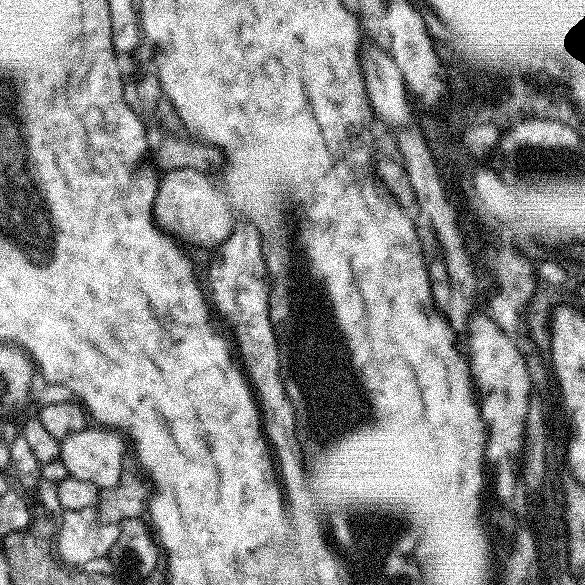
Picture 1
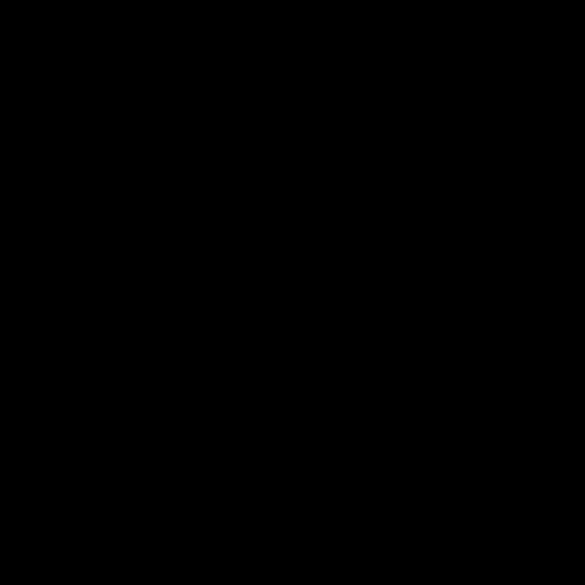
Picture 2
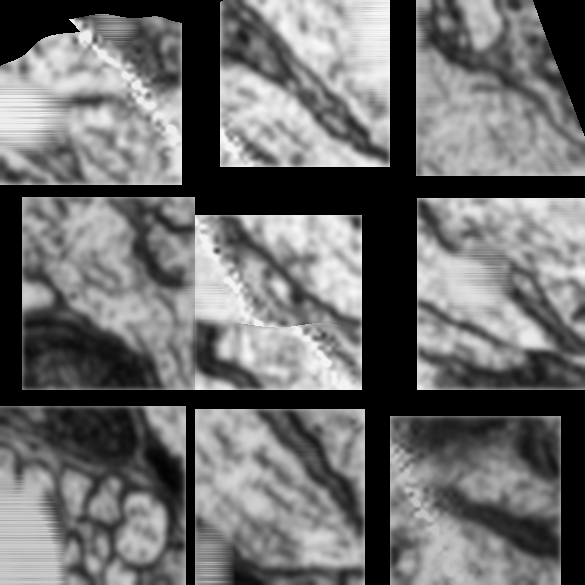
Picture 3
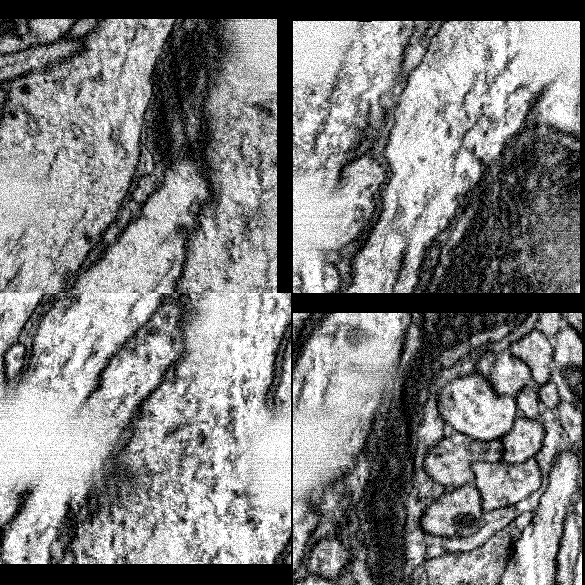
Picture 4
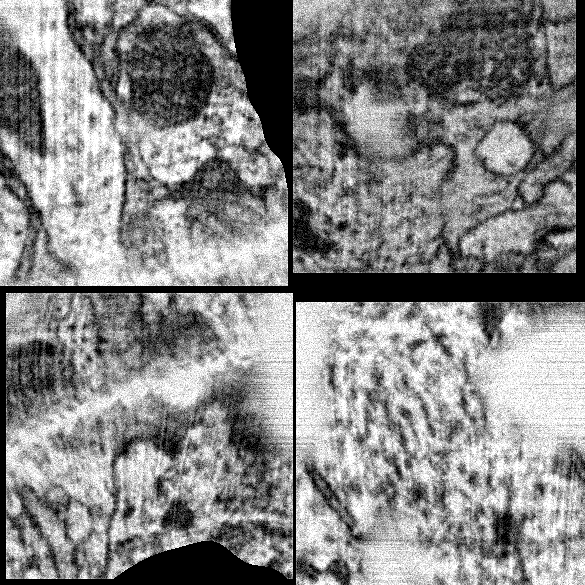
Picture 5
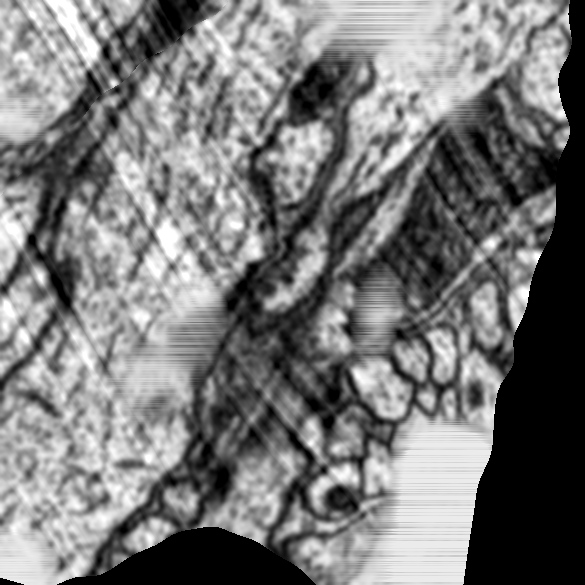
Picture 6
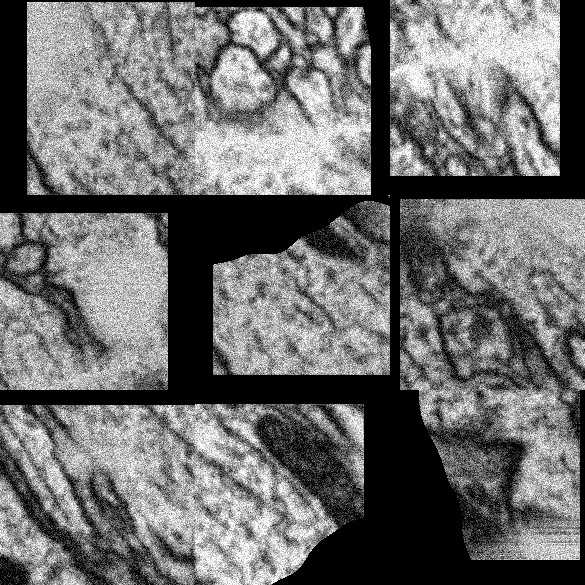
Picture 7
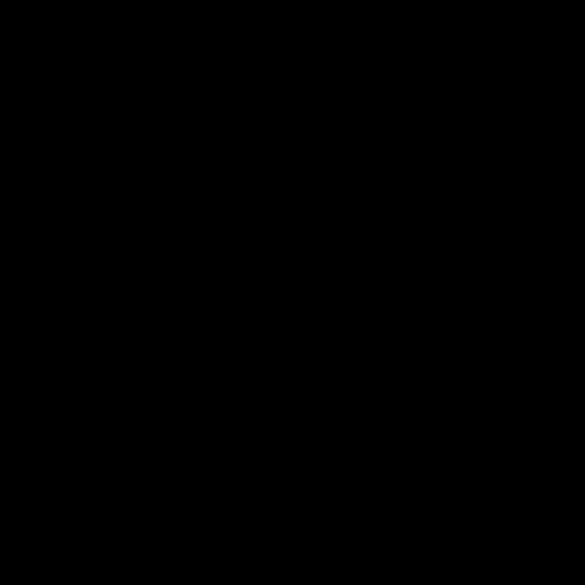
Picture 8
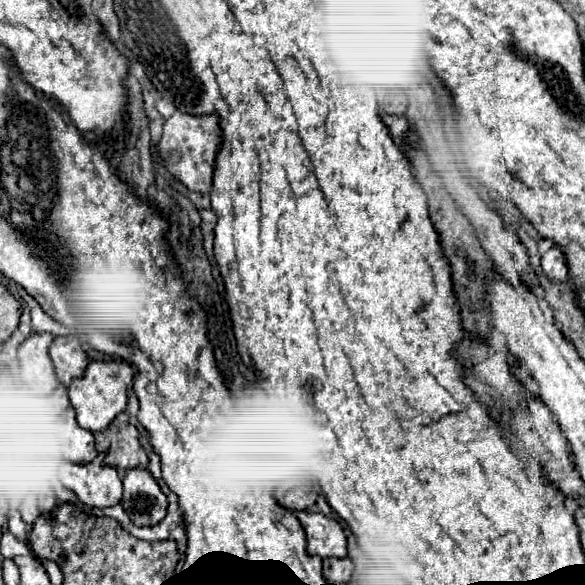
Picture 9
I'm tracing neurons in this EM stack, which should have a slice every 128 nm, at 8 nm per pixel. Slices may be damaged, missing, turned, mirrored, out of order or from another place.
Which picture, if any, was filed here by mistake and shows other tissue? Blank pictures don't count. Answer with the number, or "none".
5

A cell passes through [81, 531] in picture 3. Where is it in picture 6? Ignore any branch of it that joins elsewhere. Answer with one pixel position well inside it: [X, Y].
[448, 399]

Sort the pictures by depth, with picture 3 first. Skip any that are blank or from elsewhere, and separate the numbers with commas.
3, 4, 6, 9, 7, 1

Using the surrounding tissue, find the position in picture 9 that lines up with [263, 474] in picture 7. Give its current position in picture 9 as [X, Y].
[204, 38]

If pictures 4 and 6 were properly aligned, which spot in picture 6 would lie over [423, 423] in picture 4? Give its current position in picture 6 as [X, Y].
[321, 376]

